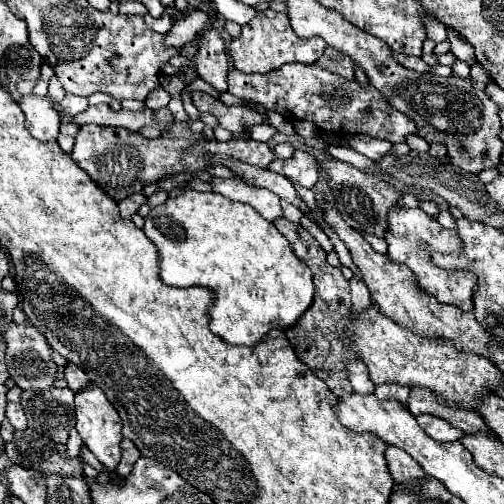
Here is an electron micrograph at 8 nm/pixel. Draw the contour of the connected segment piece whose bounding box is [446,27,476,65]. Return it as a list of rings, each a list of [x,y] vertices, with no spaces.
[[[446,27],[446,31],[448,31],[448,43],[450,43],[450,51],[458,57],[458,59],[462,59],[462,61],[466,61],[468,65],[474,65],[476,63],[476,57],[474,57],[474,47],[470,47],[470,43],[458,33],[458,31],[454,31],[454,29],[450,29],[450,27]]]

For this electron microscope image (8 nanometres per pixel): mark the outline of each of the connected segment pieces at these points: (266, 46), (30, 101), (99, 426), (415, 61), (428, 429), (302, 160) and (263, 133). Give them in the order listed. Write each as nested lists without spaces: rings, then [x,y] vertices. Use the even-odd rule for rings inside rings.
[[[272,9],[260,11],[248,25],[242,27],[240,37],[236,37],[228,45],[232,67],[236,67],[242,73],[260,73],[260,75],[270,73],[284,63],[306,63],[306,65],[316,63],[316,59],[324,53],[324,49],[326,49],[324,39],[298,37],[290,27],[290,19],[284,13],[276,13]]]
[[[26,95],[20,101],[20,107],[26,115],[26,129],[38,139],[38,141],[56,141],[58,139],[58,125],[60,117],[48,97],[34,97]]]
[[[90,385],[90,387],[82,389],[80,393],[76,393],[74,407],[76,407],[76,431],[80,433],[84,445],[96,455],[96,459],[108,471],[114,473],[118,463],[120,463],[120,441],[122,441],[122,419],[120,419],[118,411],[106,399],[102,389],[96,389],[94,385]]]
[[[392,53],[392,57],[394,57],[396,63],[400,63],[406,69],[412,69],[416,73],[426,73],[428,71],[428,65],[420,57],[408,57],[408,55],[400,55],[400,53]]]
[[[420,415],[420,427],[424,429],[426,435],[430,435],[434,441],[440,441],[440,443],[450,443],[450,441],[462,439],[462,431],[458,431],[448,421],[444,421],[436,415]]]
[[[296,149],[290,159],[276,159],[268,165],[270,171],[276,171],[290,179],[294,185],[302,185],[312,189],[318,181],[318,161],[314,155],[304,149]]]
[[[262,123],[262,125],[258,125],[258,127],[252,127],[250,129],[250,137],[252,139],[256,139],[256,141],[268,141],[272,135],[274,135],[274,127],[272,125],[266,125],[266,123]]]

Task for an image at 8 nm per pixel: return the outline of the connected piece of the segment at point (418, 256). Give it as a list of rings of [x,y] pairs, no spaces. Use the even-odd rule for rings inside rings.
[[[402,209],[402,211],[394,211],[394,215],[390,215],[390,231],[386,233],[386,243],[388,243],[388,257],[394,263],[404,263],[406,267],[412,269],[412,273],[416,275],[416,285],[438,299],[438,303],[450,303],[456,305],[462,311],[472,311],[474,303],[472,303],[472,293],[476,287],[476,279],[474,273],[468,271],[444,271],[440,267],[434,265],[432,255],[428,249],[424,249],[420,243],[424,241],[428,229],[424,225],[438,225],[438,221],[434,221],[432,217],[428,217],[422,209]]]

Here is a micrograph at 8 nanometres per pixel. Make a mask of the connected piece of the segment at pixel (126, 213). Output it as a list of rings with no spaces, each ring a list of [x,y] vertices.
[[[132,195],[130,199],[124,199],[122,203],[118,203],[120,215],[122,215],[124,219],[132,219],[132,215],[138,213],[140,205],[144,205],[144,203],[146,203],[146,197],[144,197],[144,195]]]

